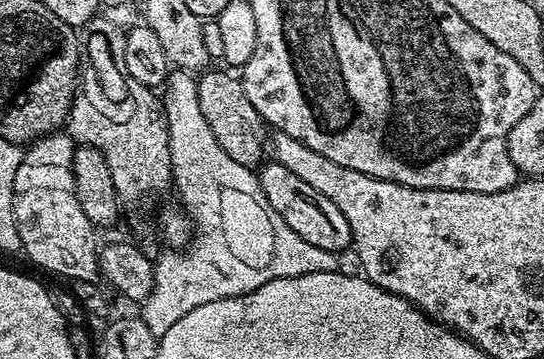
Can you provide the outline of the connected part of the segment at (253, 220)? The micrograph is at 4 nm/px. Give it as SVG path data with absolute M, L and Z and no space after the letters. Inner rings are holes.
M173 70L163 85L163 107L169 123L169 153L173 162L175 192L177 188L196 235L192 237L188 250L169 250L173 252L165 252L161 257L156 257L153 265L153 289L139 309L141 319L154 330L175 326L183 314L195 310L195 306L203 306L203 302L219 302L223 298L242 296L251 290L259 290L263 282L271 282L275 278L335 272L339 268L338 253L319 250L319 246L303 242L303 238L299 238L299 234L295 234L291 226L283 222L275 206L267 202L267 194L263 194L258 173L235 162L235 158L231 158L231 154L227 154L227 150L215 142L215 134L211 134L211 126L207 126L207 118L203 118L203 110L199 107L197 82L198 77L194 73Z

